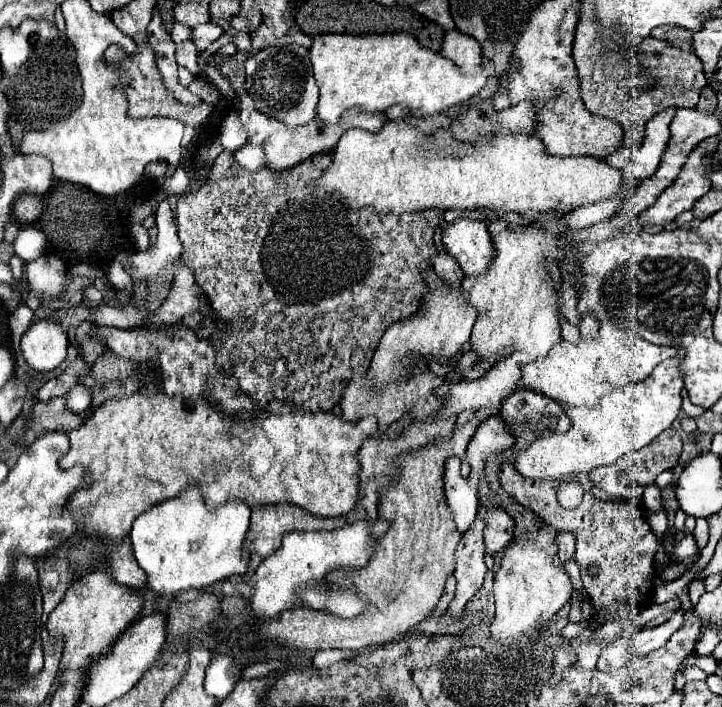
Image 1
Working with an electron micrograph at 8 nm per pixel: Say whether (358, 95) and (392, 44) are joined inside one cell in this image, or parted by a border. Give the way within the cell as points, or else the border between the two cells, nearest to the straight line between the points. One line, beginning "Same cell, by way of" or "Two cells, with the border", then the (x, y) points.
Same cell, by way of (369, 87)

